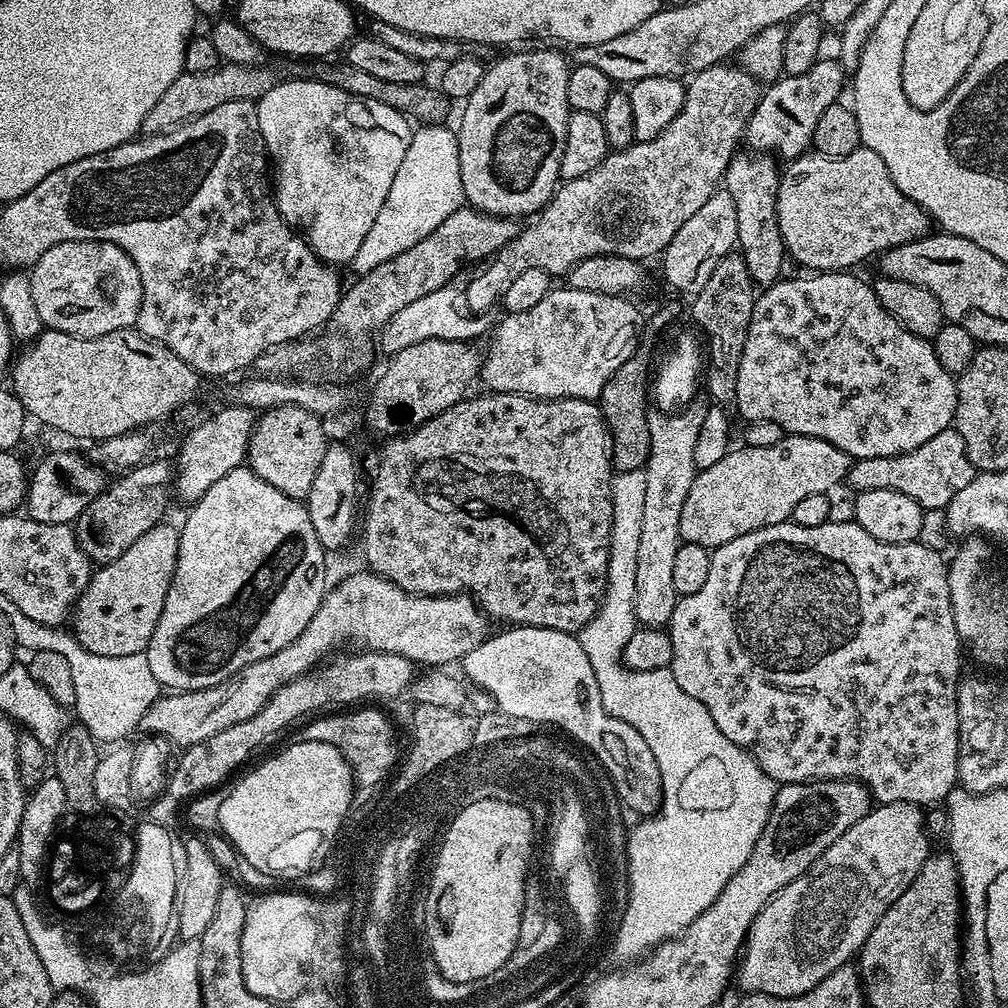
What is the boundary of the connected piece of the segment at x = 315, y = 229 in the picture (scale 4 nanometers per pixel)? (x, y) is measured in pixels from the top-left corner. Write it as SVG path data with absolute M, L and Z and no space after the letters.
M277 82L272 89L262 94L260 100L255 101L256 113L258 114L258 130L264 139L264 150L268 153L271 171L274 173L274 199L276 209L282 214L282 218L288 225L295 228L308 245L314 250L314 254L326 264L333 266L351 265L354 254L362 247L362 241L366 234L370 234L370 226L378 218L378 210L382 210L382 202L386 202L386 194L390 194L390 182L394 182L394 174L398 174L398 166L402 166L402 158L406 158L406 150L410 150L410 142L414 135L409 117L382 102L360 99L346 90L336 89L332 85L319 82L310 84L284 84Z

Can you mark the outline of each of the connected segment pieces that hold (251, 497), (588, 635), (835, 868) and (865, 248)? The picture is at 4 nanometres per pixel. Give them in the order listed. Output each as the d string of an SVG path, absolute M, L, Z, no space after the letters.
M241 466L230 470L202 498L191 505L192 513L185 518L180 528L180 549L178 550L178 562L174 570L174 578L170 582L170 590L166 594L166 606L162 606L162 618L158 618L158 626L154 626L154 634L150 638L146 649L146 655L150 662L150 674L161 689L175 690L177 692L193 692L214 686L226 678L230 678L242 666L250 666L250 662L258 662L262 658L270 658L282 646L294 642L302 630L306 630L306 622L314 618L314 610L322 602L326 591L324 584L324 559L326 553L318 542L318 534L314 534L314 525L310 522L310 514L307 507L301 501L282 494L282 490L274 490L270 482L258 478L251 468Z
M643 470L635 472L616 472L612 478L612 529L610 530L610 554L608 555L608 584L604 588L604 598L600 602L599 610L594 614L594 618L590 618L590 622L578 633L578 639L582 650L586 650L586 658L590 658L590 666L594 666L594 678L598 678L598 690L602 694L602 706L606 706L606 710L614 718L622 718L622 722L630 722L630 726L634 726L634 730L638 730L638 734L642 734L642 738L646 738L646 746L650 746L654 758L658 762L658 770L662 774L662 794L664 801L659 812L655 816L650 816L639 821L640 825L636 829L627 833L627 863L626 868L632 875L632 896L630 898L630 906L628 908L628 917L625 918L628 924L628 932L632 937L649 938L657 933L676 932L677 929L684 932L690 926L690 922L694 922L694 918L698 918L698 914L702 914L714 902L714 898L718 898L718 894L722 894L722 890L726 886L726 882L730 882L730 878L734 878L734 874L738 874L738 870L742 870L742 866L746 862L746 858L750 858L750 854L754 850L754 846L758 842L758 834L762 834L762 830L766 826L766 822L770 818L770 810L772 803L776 797L776 789L778 787L775 780L771 780L767 774L758 766L758 762L746 750L742 750L734 742L730 742L730 738L726 738L722 734L722 730L718 730L718 726L714 726L714 718L710 718L710 714L706 710L706 706L702 706L702 702L698 702L698 698L690 698L690 694L686 694L686 690L682 690L682 686L678 686L678 682L674 682L671 671L667 668L662 670L642 670L635 672L629 668L625 668L622 663L624 655L624 647L630 638L630 634L634 634L638 627L636 623L636 615L634 614L634 606L632 599L634 598L634 590L632 583L634 582L634 574L638 574L638 537L642 534L642 502L646 498L646 474Z
M894 802L876 804L834 846L830 846L794 882L790 882L759 912L748 931L738 960L740 992L761 992L785 1000L806 994L834 970L849 963L864 947L870 930L886 910L914 882L928 861L928 832L924 829L921 805Z
M859 147L842 158L823 156L818 151L809 150L794 160L787 161L780 173L778 186L778 230L782 234L785 253L801 264L801 269L817 272L839 272L852 270L872 255L888 252L894 246L902 246L911 240L920 240L929 235L930 217L890 178L886 162L874 154L874 150Z

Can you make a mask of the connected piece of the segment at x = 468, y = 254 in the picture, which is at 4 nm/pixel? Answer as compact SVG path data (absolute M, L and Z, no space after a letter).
M462 206L450 214L446 222L430 230L422 242L414 242L410 250L402 250L402 254L394 254L390 262L382 262L382 266L374 266L374 270L357 275L356 281L343 289L338 306L326 325L326 333L333 340L333 362L348 376L362 371L372 360L368 347L371 344L373 347L374 337L388 325L394 314L398 314L398 310L446 286L455 276L461 275L463 268L460 267L464 263L479 265L487 261L498 250L502 250L506 242L513 240L517 231L515 219L491 216L475 208Z

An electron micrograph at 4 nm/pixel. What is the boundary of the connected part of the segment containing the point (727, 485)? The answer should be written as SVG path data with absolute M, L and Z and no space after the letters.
M788 434L774 446L765 448L733 447L724 455L722 462L714 462L714 466L697 471L690 494L686 494L686 502L682 506L681 541L711 550L726 542L734 542L734 538L742 538L742 534L791 521L794 506L809 494L831 493L832 487L847 477L849 463L850 458L838 450L838 446L830 446L830 442L809 436Z

